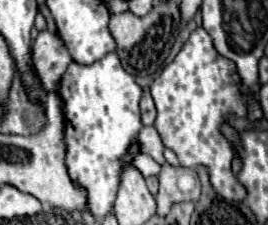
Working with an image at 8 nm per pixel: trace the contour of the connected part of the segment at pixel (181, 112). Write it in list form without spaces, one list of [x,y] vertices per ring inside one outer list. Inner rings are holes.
[[[195,29],[173,63],[161,71],[149,89],[157,107],[155,129],[159,131],[163,145],[175,151],[179,165],[205,165],[209,169],[213,189],[227,201],[241,201],[245,197],[245,189],[237,183],[231,171],[233,149],[219,133],[219,125],[227,113],[237,113],[243,117],[247,113],[247,105],[239,93],[233,63],[217,57],[209,33],[205,33],[205,29]]]

